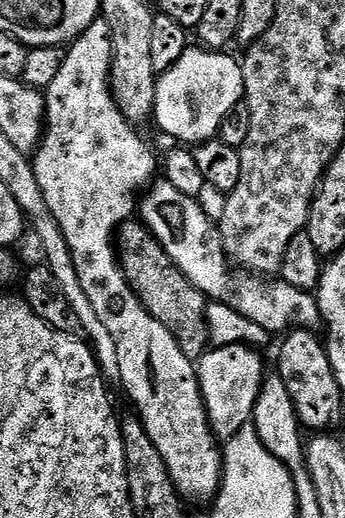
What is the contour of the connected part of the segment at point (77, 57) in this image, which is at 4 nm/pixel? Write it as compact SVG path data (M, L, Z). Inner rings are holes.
M97 19L93 25L86 27L81 37L67 46L62 67L54 83L50 83L46 90L46 132L32 157L34 175L38 175L38 187L42 187L42 195L46 195L50 212L54 214L54 219L58 219L62 235L66 235L86 299L90 299L94 315L102 319L106 331L110 331L114 339L120 368L119 384L124 384L125 391L140 408L140 422L146 435L150 435L150 443L158 447L158 455L162 455L162 463L166 463L166 471L170 471L176 492L185 502L211 502L220 492L222 484L222 449L208 422L197 366L184 354L176 336L158 323L150 311L146 311L118 260L118 230L125 221L133 220L142 194L157 176L158 153L156 157L155 151L136 134L137 126L128 121L116 106L110 84L111 71L110 27L102 19Z

